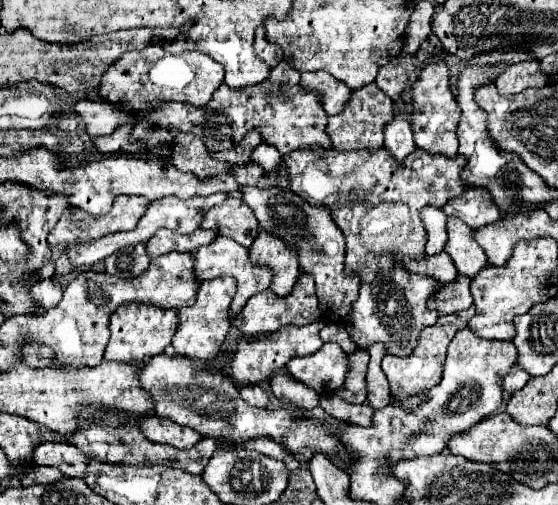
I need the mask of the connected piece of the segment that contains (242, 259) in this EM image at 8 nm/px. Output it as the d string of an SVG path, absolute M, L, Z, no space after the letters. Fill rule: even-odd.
M218 236L212 244L198 248L198 252L196 252L196 276L198 276L198 280L212 280L216 276L234 276L238 280L238 292L230 304L230 314L236 316L254 294L264 292L272 284L274 272L268 266L260 266L260 264L250 262L248 250L244 246L240 246L238 242L234 242L232 238Z

